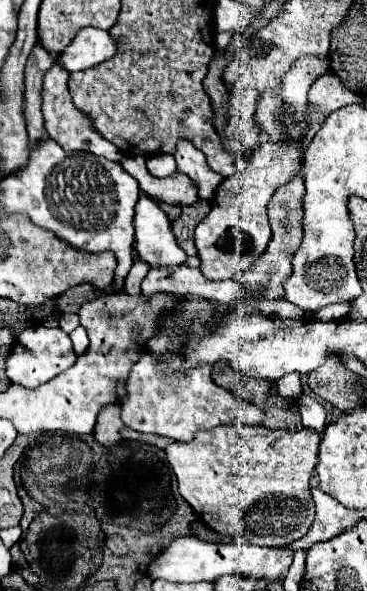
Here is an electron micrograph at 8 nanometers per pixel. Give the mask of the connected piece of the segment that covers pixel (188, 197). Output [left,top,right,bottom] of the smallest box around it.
[122,157,198,205]

